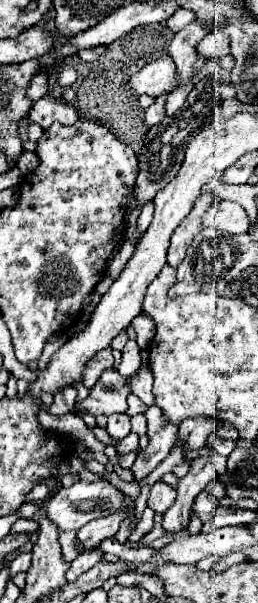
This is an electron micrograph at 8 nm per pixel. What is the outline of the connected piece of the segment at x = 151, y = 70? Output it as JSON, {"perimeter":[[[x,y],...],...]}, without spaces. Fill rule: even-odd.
{"perimeter":[[[162,56],[156,62],[146,64],[138,74],[132,74],[130,80],[126,80],[126,86],[134,90],[136,94],[148,94],[148,96],[160,96],[164,92],[170,92],[176,86],[176,66],[170,56]]]}

